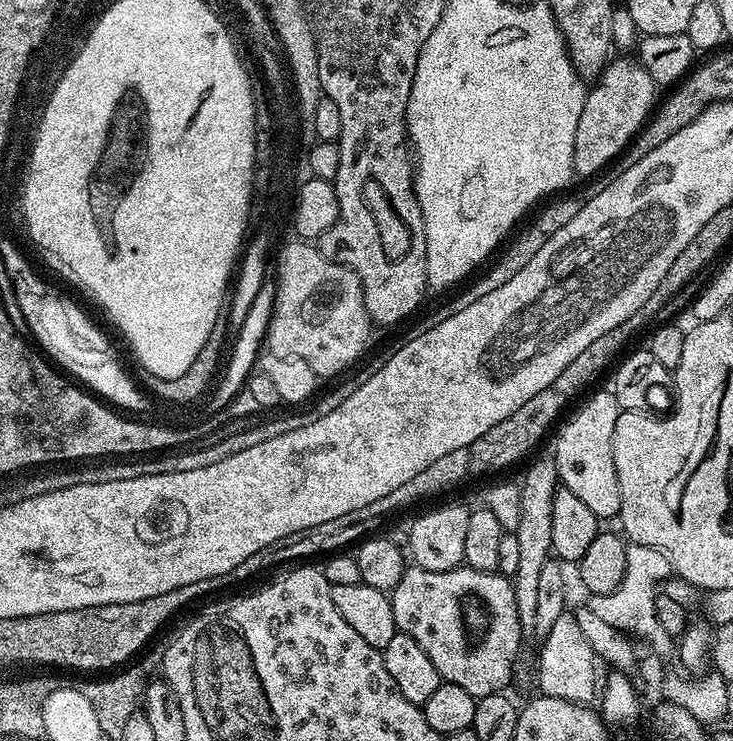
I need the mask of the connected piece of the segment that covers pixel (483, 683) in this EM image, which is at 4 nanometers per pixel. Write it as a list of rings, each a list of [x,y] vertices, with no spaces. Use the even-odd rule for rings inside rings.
[[[412,566],[392,589],[390,599],[397,629],[407,632],[414,642],[418,642],[418,646],[422,646],[422,650],[426,650],[443,683],[462,686],[462,690],[477,698],[507,689],[507,684],[512,680],[516,655],[520,652],[522,635],[518,606],[514,602],[509,577],[496,572],[478,572],[467,566],[445,572],[426,572]]]

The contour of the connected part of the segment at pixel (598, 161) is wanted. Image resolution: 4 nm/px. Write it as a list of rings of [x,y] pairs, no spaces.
[[[609,59],[606,67],[595,77],[593,84],[596,85],[587,89],[584,98],[582,118],[578,118],[578,134],[574,134],[572,170],[577,177],[591,178],[607,169],[615,161],[612,159],[619,152],[621,155],[636,139],[658,100],[658,85],[654,78],[650,78],[639,59],[616,59]]]

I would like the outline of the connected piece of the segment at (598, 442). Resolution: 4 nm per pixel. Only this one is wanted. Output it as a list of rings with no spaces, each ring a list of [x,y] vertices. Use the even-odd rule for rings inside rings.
[[[610,390],[596,392],[564,425],[557,427],[554,463],[559,483],[601,521],[619,517],[618,474],[614,470],[614,426],[622,409]]]

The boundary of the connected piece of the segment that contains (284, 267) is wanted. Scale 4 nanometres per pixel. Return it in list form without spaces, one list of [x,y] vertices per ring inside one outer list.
[[[293,242],[286,247],[279,249],[278,255],[274,260],[274,270],[276,273],[274,279],[276,282],[276,297],[274,298],[274,306],[272,307],[272,317],[268,323],[268,335],[266,337],[266,348],[271,355],[281,356],[282,358],[300,358],[302,362],[306,362],[306,366],[310,366],[310,370],[314,370],[317,378],[324,376],[336,376],[339,372],[344,372],[360,355],[364,352],[364,347],[368,344],[368,335],[374,331],[374,325],[368,318],[368,311],[364,305],[364,291],[362,290],[362,282],[358,278],[358,274],[354,274],[346,266],[335,264],[330,258],[326,258],[320,253],[319,247],[313,246],[308,242]]]

